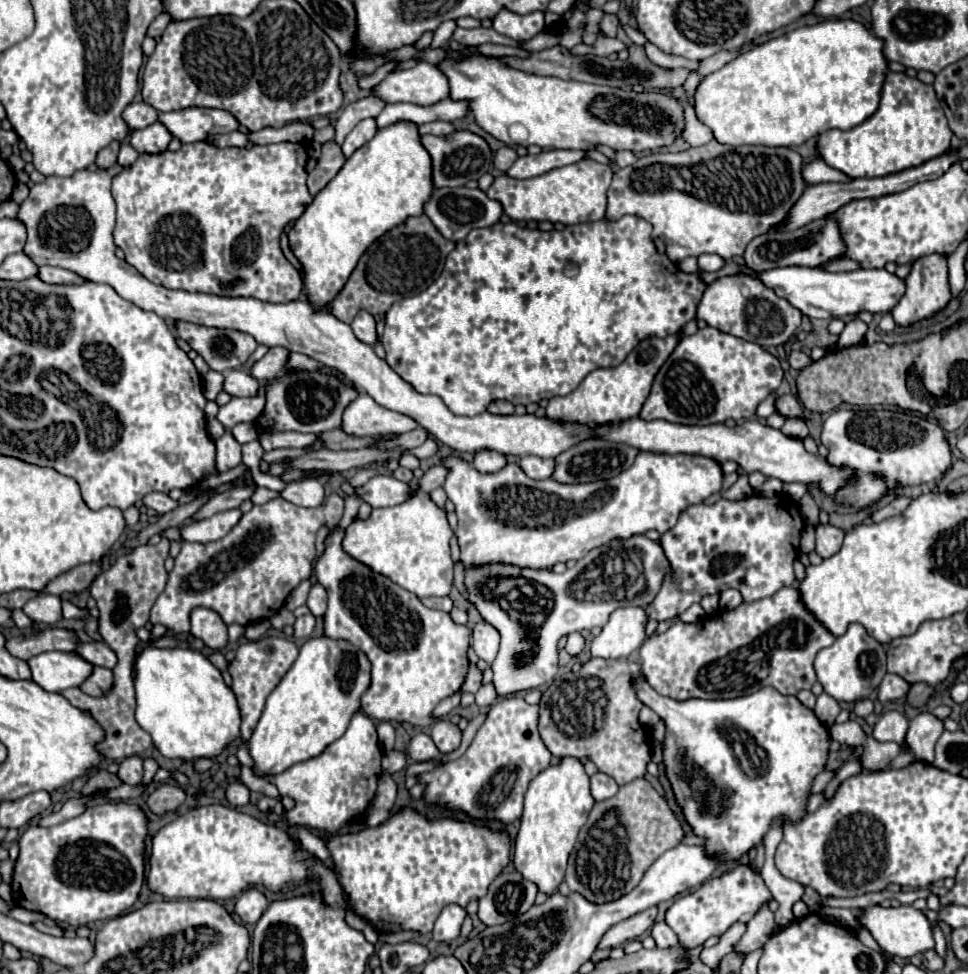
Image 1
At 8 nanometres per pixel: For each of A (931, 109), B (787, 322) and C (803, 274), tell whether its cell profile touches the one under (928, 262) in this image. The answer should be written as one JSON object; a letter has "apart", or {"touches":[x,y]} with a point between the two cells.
{"A":"apart","B":"apart","C":{"touches":[901,297]}}

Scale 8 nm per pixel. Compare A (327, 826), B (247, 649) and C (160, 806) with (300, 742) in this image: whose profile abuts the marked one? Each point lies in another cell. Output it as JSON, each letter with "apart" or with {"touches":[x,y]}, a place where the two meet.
{"A":{"touches":[315,755]},"B":{"touches":[272,691]},"C":"apart"}

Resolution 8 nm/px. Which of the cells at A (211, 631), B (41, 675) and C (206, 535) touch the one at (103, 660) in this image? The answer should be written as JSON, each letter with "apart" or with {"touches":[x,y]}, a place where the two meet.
{"A":"apart","B":{"touches":[84,658]},"C":"apart"}

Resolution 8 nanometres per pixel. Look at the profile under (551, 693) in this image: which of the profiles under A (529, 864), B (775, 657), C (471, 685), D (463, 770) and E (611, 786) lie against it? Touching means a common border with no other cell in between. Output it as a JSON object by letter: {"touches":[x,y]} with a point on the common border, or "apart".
{"A":{"touches":[571,755]},"B":{"touches":[640,666]},"C":"apart","D":{"touches":[540,732]},"E":{"touches":[610,777]}}

